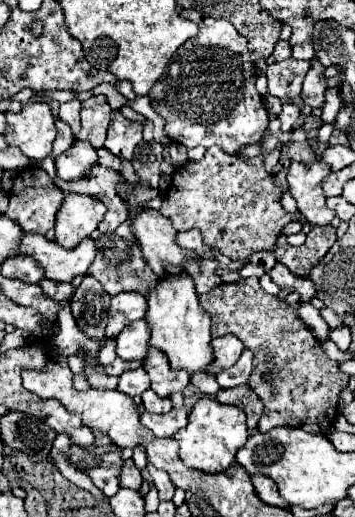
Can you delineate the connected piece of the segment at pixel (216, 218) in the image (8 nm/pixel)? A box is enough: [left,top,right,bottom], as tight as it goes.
[159,136,299,262]

